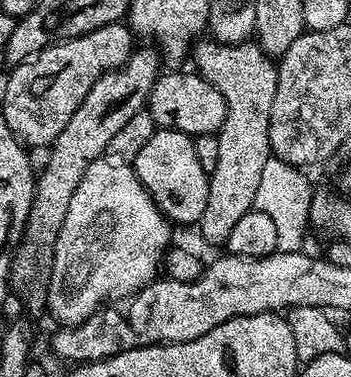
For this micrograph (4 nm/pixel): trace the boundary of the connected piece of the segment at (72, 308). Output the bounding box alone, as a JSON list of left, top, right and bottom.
[47,156,173,327]

